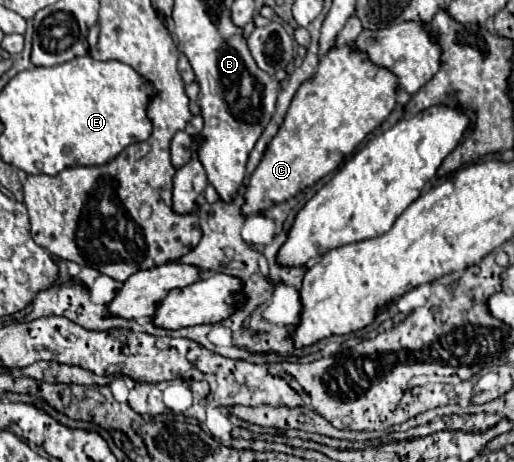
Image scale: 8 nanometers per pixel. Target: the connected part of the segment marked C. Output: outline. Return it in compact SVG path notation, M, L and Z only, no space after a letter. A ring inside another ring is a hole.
M352 44L334 48L322 56L316 74L294 94L278 134L252 172L244 194L242 216L258 216L334 172L388 118L396 106L396 92L396 76L372 64Z

